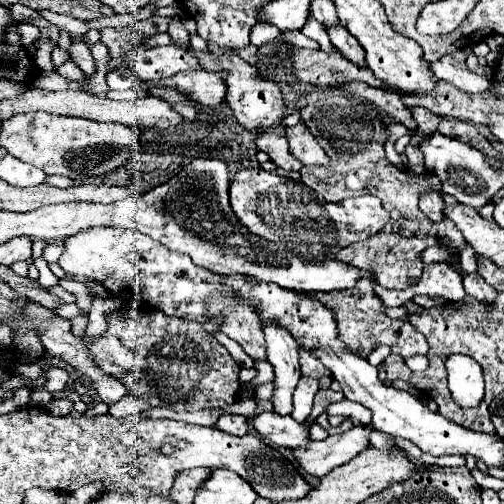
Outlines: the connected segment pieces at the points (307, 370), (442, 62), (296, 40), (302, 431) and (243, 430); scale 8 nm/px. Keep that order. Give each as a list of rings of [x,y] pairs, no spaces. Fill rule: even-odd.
[[[305,347],[299,349],[299,363],[301,363],[301,375],[303,377],[311,377],[317,381],[325,375],[331,377],[331,371],[327,371],[327,367],[319,361],[319,355],[313,351],[307,351]]]
[[[459,49],[459,51],[451,53],[451,55],[445,55],[437,63],[431,63],[433,73],[437,75],[437,79],[449,81],[457,89],[463,89],[467,93],[483,93],[483,91],[489,89],[491,77],[477,75],[477,73],[467,69],[465,59],[467,59],[469,53],[471,53],[471,49],[463,49],[463,51]]]
[[[281,31],[281,37],[283,37],[283,39],[289,39],[289,43],[293,43],[293,45],[297,45],[297,47],[309,47],[309,49],[315,50],[319,47],[317,41],[305,37],[301,31]]]
[[[263,411],[253,419],[255,429],[261,433],[263,439],[267,439],[273,445],[279,447],[301,447],[311,443],[311,435],[309,435],[309,425],[295,421],[289,415],[279,415],[275,411]]]
[[[221,415],[215,427],[219,431],[243,437],[243,435],[247,435],[247,417],[243,417],[243,415]]]

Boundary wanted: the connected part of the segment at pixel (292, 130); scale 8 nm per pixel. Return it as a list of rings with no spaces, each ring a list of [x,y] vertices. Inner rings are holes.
[[[301,123],[295,127],[287,127],[287,139],[291,147],[291,155],[297,157],[303,165],[327,165],[329,157],[319,147],[317,139],[311,135],[311,131]]]

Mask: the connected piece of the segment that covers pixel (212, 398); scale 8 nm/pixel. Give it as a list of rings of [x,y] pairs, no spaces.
[[[147,311],[143,315],[137,315],[137,317],[127,317],[127,315],[119,315],[119,317],[109,317],[109,325],[105,329],[105,333],[93,337],[91,341],[85,339],[85,347],[89,349],[89,355],[93,359],[93,363],[107,375],[115,377],[117,381],[121,381],[125,387],[127,387],[127,393],[133,395],[133,397],[139,397],[143,399],[145,403],[153,405],[153,407],[171,407],[175,411],[197,411],[197,409],[221,409],[225,405],[231,405],[235,403],[237,399],[237,393],[241,389],[241,383],[239,383],[239,365],[235,363],[235,359],[231,357],[231,353],[213,337],[209,335],[203,327],[199,327],[199,323],[193,323],[193,321],[183,321],[179,317],[169,317],[161,311]]]

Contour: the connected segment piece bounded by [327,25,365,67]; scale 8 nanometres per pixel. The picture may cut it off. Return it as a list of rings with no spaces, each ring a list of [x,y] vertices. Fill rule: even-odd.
[[[337,25],[335,29],[327,29],[331,43],[335,45],[335,49],[351,63],[363,67],[365,65],[365,53],[363,47],[359,45],[359,41],[355,41],[355,37],[351,33],[347,33],[347,29],[343,29],[341,25]]]

